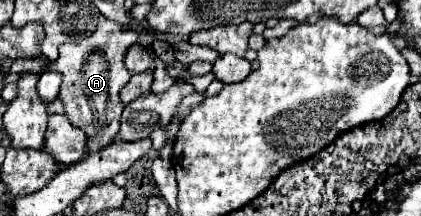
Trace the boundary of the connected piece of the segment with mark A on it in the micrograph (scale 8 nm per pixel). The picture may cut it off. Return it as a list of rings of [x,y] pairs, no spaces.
[[[104,20],[90,38],[62,44],[58,48],[58,60],[48,66],[48,70],[62,74],[60,100],[64,104],[64,114],[72,126],[80,128],[88,136],[88,154],[96,154],[100,152],[100,148],[106,148],[118,134],[120,114],[124,108],[118,100],[118,92],[130,80],[122,58],[126,48],[138,38],[140,32],[122,30],[116,22]]]

